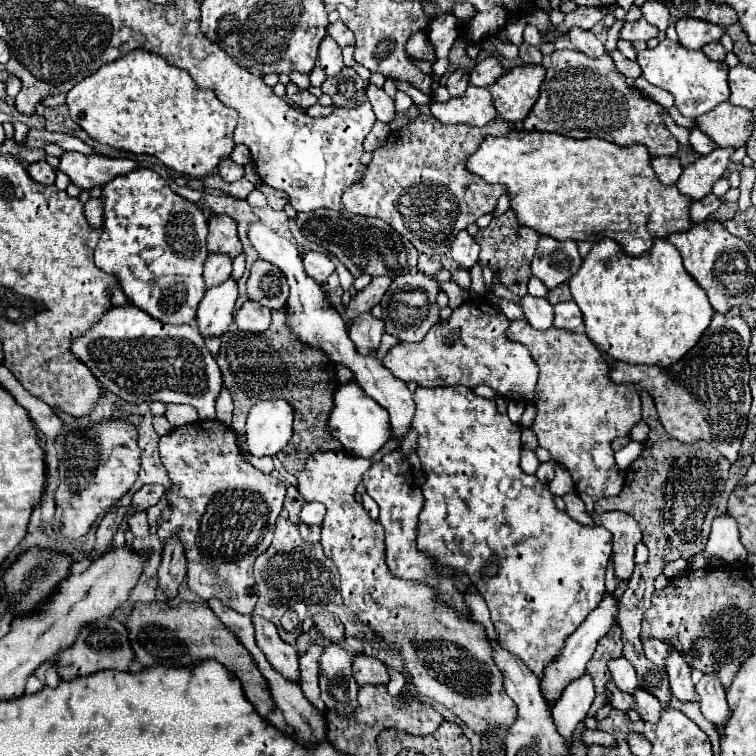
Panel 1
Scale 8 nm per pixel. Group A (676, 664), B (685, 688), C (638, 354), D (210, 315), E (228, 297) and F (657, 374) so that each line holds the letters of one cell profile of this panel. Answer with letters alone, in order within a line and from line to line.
A B
C
D E
F

